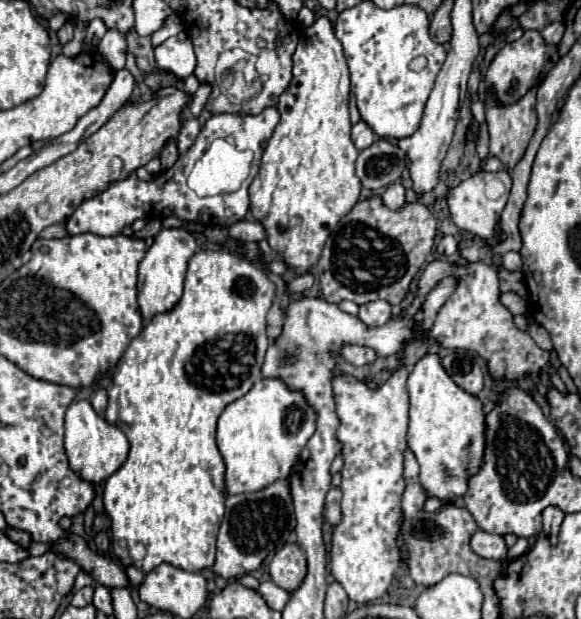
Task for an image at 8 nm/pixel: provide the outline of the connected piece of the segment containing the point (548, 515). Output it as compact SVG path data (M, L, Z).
M548 505L544 511L542 511L542 527L544 527L544 533L546 537L554 543L556 537L558 537L558 529L560 529L560 523L564 519L564 513L554 507L554 505Z

